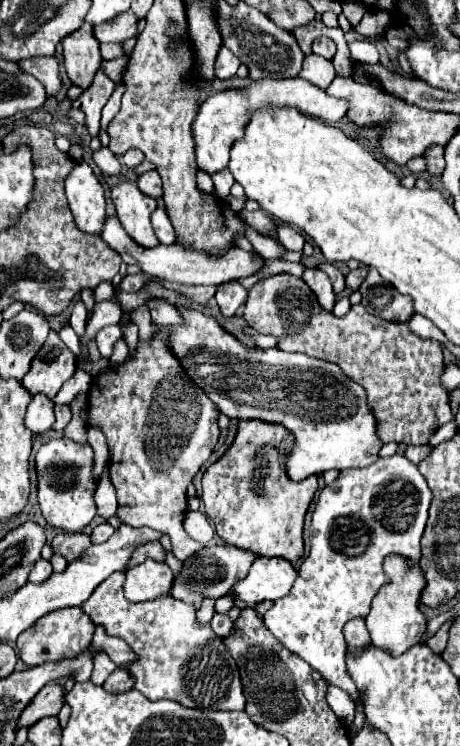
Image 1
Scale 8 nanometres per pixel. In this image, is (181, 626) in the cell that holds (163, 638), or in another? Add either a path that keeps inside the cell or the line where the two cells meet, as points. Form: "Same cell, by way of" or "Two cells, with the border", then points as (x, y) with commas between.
Same cell, by way of (172, 635)

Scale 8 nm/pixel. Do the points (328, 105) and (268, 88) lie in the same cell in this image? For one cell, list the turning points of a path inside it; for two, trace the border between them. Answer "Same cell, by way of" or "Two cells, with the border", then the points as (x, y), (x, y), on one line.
Same cell, by way of (298, 97)

